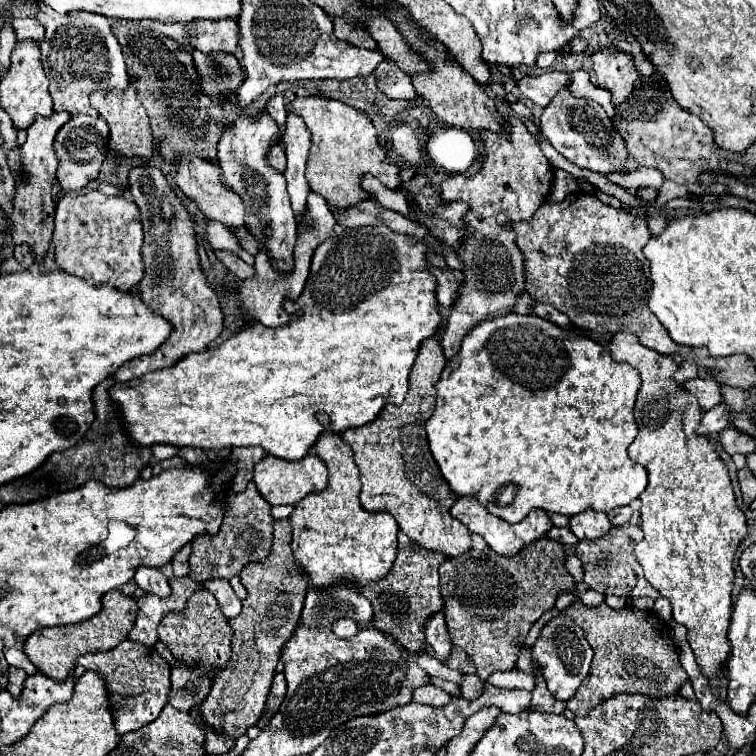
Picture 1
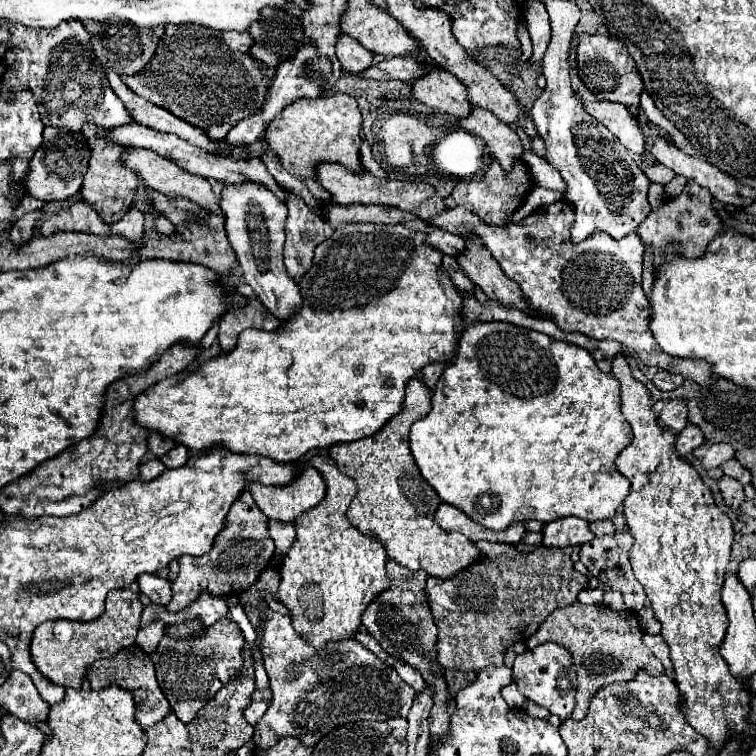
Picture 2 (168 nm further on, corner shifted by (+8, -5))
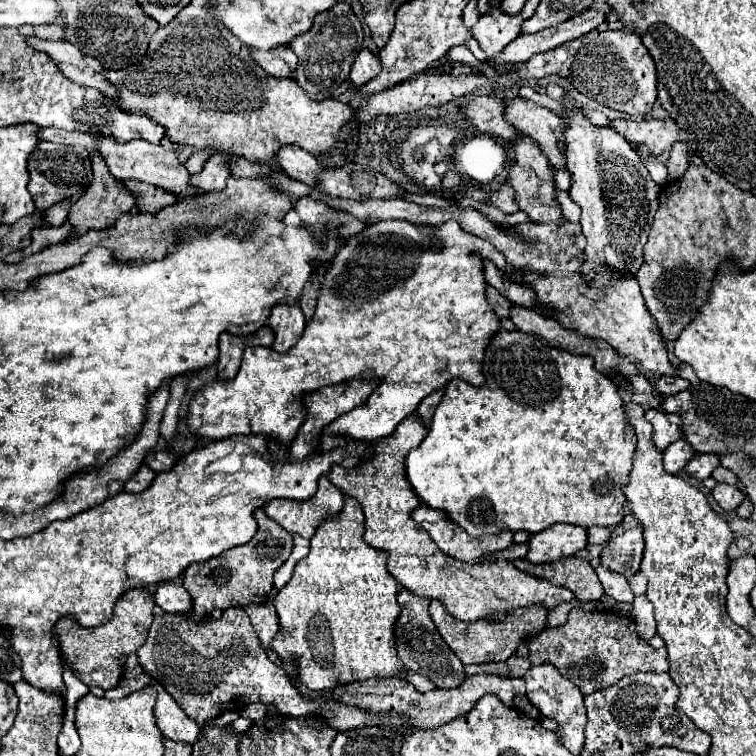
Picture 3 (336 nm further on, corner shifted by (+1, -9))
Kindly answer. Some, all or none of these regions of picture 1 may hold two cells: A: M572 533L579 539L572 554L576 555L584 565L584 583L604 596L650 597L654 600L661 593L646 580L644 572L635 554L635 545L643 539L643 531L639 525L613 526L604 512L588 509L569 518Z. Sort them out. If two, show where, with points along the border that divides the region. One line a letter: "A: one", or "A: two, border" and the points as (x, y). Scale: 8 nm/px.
A: two, border (612, 525), (601, 536), (579, 540)

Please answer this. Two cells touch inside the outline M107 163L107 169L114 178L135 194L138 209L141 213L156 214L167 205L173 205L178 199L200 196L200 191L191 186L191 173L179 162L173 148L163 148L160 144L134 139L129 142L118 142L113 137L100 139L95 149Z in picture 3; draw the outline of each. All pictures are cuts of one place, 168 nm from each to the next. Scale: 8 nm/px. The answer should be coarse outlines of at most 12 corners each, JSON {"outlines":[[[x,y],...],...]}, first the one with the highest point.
{"outlines":[[[100,139],[95,149],[119,181],[200,196],[173,148]],[[123,181],[141,213],[156,214],[178,196],[138,181]]]}

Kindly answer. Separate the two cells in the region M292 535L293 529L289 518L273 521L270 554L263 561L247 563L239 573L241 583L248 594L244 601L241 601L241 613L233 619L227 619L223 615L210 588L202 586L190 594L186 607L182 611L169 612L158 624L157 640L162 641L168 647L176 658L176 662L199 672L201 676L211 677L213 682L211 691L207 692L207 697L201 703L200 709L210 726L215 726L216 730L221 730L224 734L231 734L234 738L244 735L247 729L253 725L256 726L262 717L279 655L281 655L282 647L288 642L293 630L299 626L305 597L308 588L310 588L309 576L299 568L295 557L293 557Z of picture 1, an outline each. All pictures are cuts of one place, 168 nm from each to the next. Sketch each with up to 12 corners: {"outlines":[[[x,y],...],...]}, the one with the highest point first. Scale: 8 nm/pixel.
{"outlines":[[[289,518],[239,573],[232,656],[200,706],[234,738],[262,717],[309,576]],[[210,588],[160,620],[176,662],[210,676],[232,656],[233,629]]]}

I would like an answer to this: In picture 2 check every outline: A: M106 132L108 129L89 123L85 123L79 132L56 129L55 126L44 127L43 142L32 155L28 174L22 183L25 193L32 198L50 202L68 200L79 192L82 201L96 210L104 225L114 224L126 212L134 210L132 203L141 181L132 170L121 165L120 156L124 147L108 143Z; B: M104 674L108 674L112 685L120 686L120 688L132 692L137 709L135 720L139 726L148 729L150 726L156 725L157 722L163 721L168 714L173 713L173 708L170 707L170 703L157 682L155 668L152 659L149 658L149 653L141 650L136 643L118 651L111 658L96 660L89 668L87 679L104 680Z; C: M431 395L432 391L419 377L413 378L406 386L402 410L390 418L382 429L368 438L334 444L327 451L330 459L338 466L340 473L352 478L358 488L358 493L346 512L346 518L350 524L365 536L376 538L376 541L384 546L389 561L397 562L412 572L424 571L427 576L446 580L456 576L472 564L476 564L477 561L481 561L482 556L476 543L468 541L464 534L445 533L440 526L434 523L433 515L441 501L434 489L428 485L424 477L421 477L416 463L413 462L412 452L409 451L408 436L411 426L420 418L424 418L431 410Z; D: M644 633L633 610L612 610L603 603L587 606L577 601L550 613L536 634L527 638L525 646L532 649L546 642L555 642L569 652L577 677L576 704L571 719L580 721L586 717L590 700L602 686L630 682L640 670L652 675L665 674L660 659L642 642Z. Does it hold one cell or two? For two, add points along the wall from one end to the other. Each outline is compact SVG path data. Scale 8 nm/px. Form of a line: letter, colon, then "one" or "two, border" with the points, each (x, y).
A: two, border (81, 131), (87, 143), (89, 158), (79, 191)
B: one
C: one
D: one

